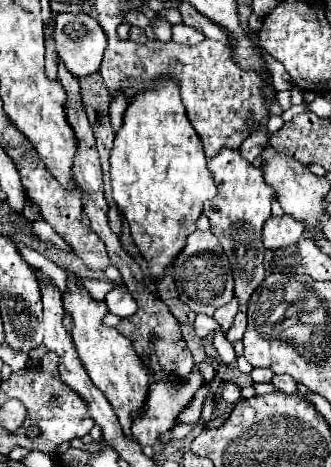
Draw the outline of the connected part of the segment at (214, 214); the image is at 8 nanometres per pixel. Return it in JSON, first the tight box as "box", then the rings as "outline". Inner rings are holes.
{"box":[204,148,276,304],"outline":[[[222,148],[220,154],[208,160],[208,170],[214,176],[218,194],[204,204],[204,214],[210,218],[210,230],[220,240],[234,274],[234,298],[238,304],[248,304],[254,290],[264,282],[264,244],[262,224],[270,218],[270,206],[276,196],[274,188],[266,186],[262,170],[246,162],[238,150]]]}

